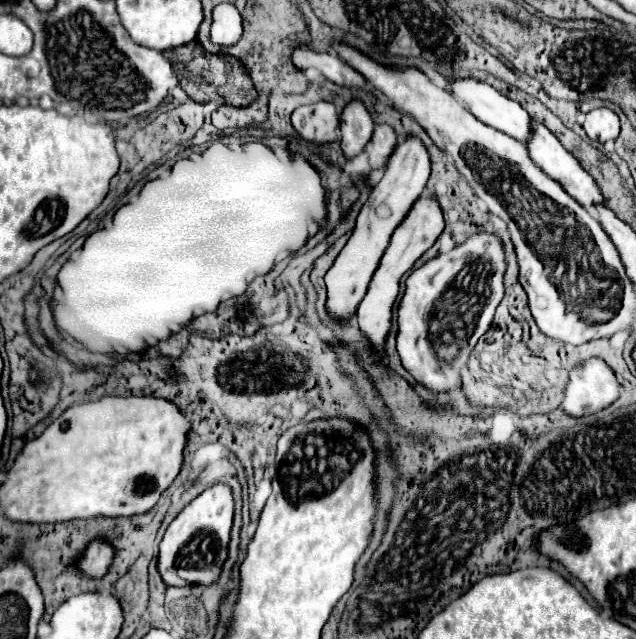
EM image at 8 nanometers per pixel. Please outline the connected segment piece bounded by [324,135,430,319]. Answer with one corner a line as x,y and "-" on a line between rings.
408,135
402,143
398,143
394,147
392,155
388,157
380,183
372,189
370,199
360,209
356,229
354,229
350,241
346,243
346,247
342,249
342,253
336,259
336,263
324,277
326,287
328,287
328,305
326,307
332,317
350,319
354,315
354,311
356,311
358,303
362,301
362,297
366,295
368,283
370,283
374,271
378,269
378,263
390,243
390,235
392,235
394,227
400,225
400,219
408,213
408,207
414,203
414,199
418,199
418,195
422,195
428,177
430,177
428,151
418,137

